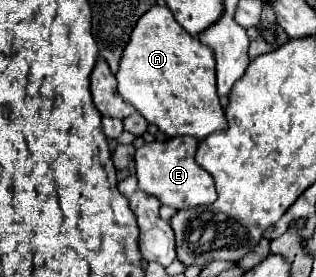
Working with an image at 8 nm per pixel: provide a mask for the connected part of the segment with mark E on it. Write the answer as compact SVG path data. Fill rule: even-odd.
M172 137L168 141L152 141L142 145L134 155L140 189L154 195L162 205L174 209L210 205L216 199L216 187L212 175L194 161L196 149L198 139L194 137Z

